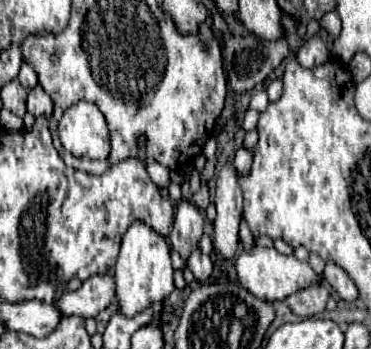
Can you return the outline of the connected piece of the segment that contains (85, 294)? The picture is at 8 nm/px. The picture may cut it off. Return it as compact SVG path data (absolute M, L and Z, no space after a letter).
M92 275L88 277L78 291L64 289L56 299L56 305L62 315L80 315L96 317L102 309L116 301L114 277L112 275Z

